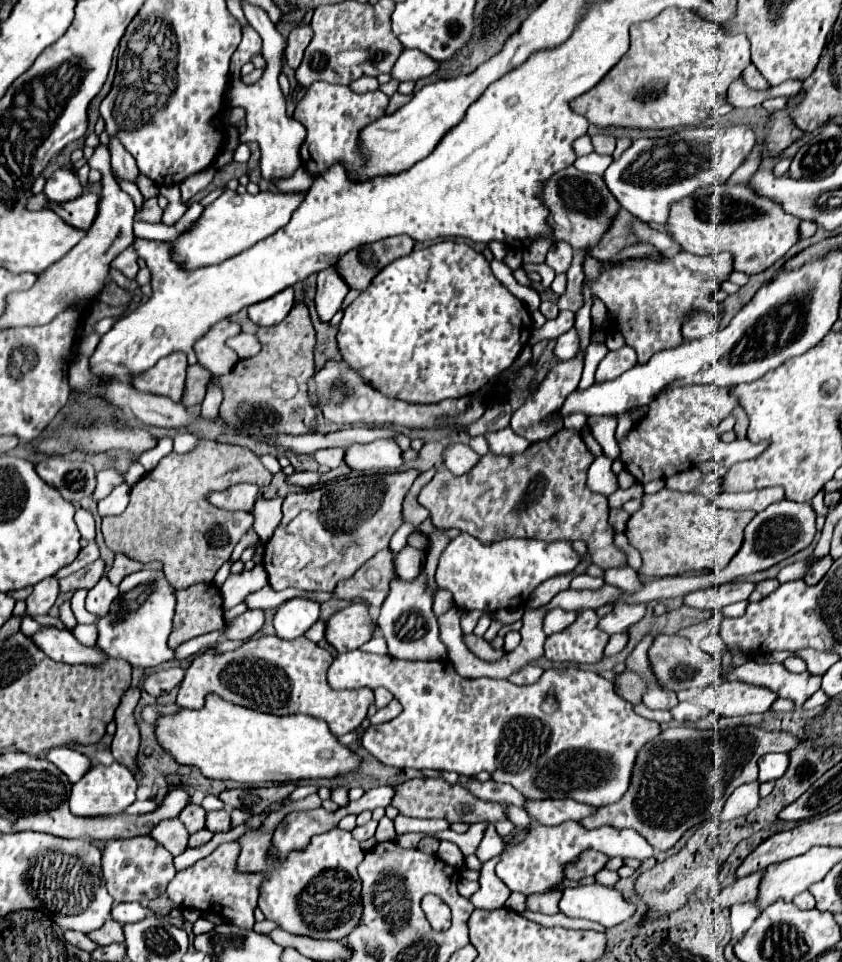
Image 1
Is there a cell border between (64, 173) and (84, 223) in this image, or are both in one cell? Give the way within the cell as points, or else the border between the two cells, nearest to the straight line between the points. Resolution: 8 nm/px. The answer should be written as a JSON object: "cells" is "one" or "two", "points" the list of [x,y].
{"cells":"two","points":[[49,204],[63,203],[69,200],[74,200],[75,198],[81,196],[81,194],[84,194],[85,191]]}

